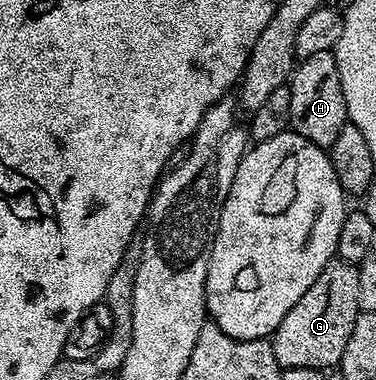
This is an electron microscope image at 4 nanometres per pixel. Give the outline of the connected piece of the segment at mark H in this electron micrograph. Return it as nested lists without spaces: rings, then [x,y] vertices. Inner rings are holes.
[[[315,52],[315,56],[300,59],[287,85],[291,92],[289,124],[293,133],[322,148],[333,146],[339,132],[343,132],[349,122],[347,104],[343,100],[343,84],[339,80],[339,68],[333,53]]]

